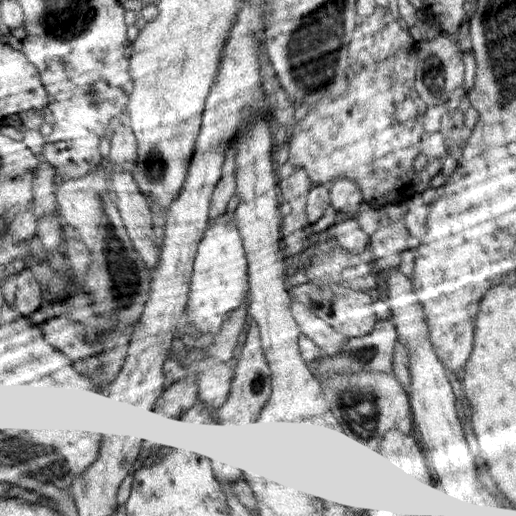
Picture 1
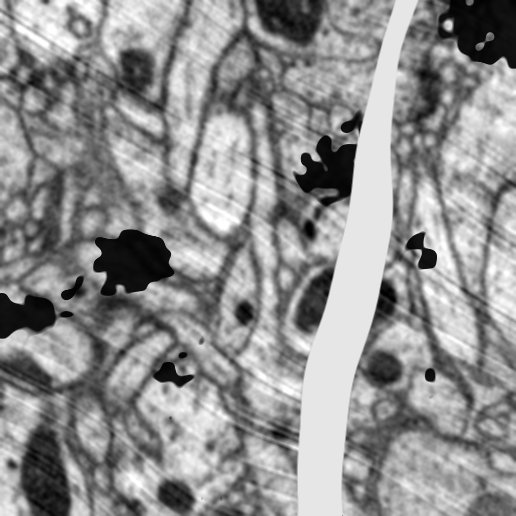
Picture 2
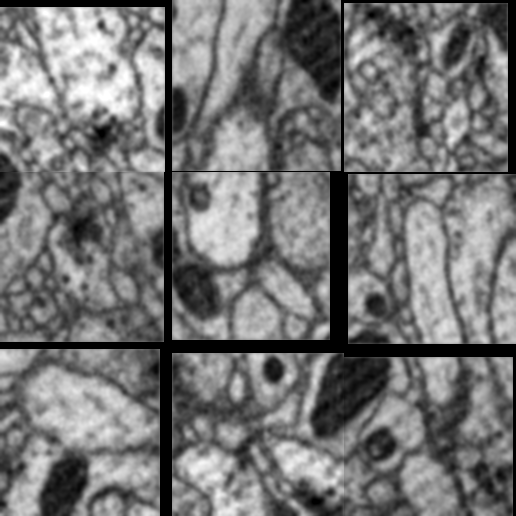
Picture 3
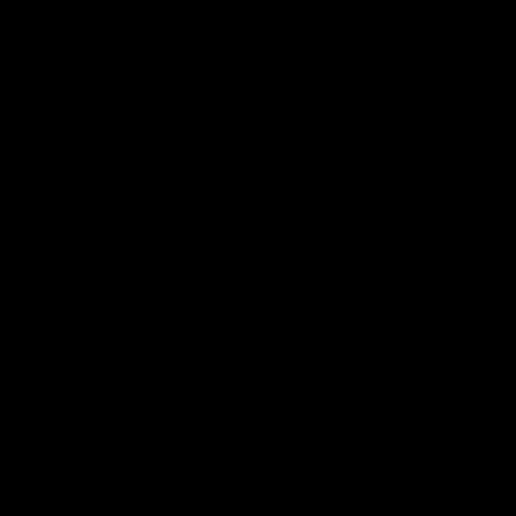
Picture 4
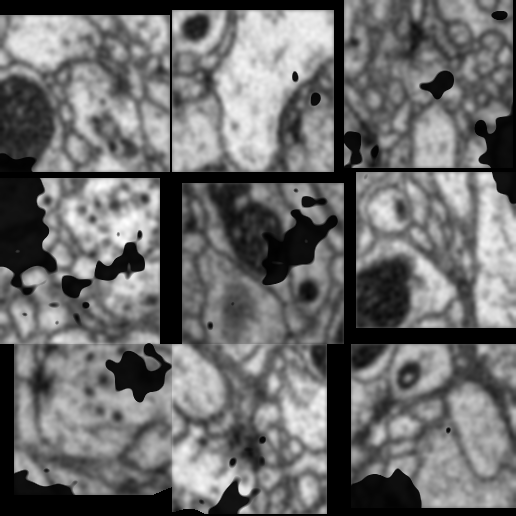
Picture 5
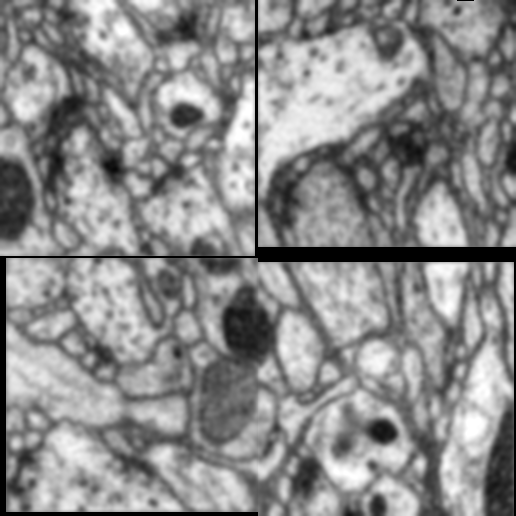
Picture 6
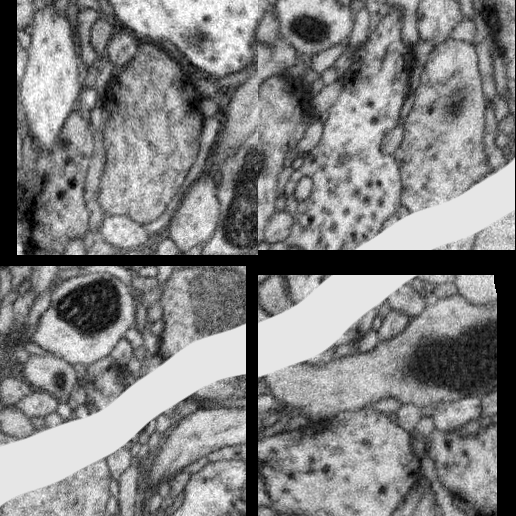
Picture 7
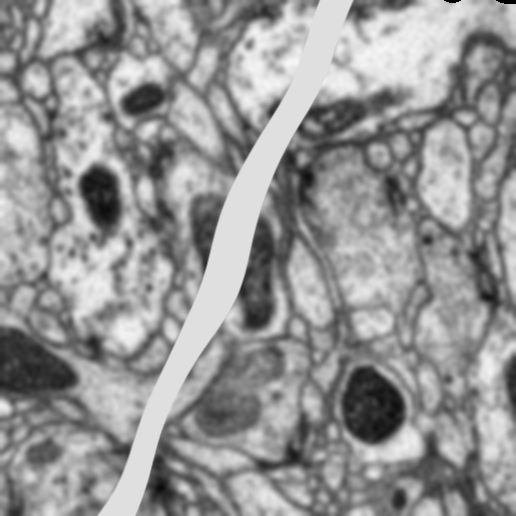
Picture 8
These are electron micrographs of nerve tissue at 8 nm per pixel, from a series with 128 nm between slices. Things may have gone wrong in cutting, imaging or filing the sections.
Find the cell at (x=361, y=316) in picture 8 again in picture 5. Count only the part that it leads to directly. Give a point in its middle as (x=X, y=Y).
(x=389, y=209)

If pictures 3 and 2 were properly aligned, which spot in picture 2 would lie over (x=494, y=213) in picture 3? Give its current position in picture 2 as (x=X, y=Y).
(x=490, y=148)

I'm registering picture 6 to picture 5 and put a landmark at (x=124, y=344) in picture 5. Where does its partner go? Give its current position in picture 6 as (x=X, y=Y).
(x=97, y=463)

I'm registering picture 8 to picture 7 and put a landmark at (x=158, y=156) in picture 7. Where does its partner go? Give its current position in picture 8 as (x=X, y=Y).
(x=346, y=238)

